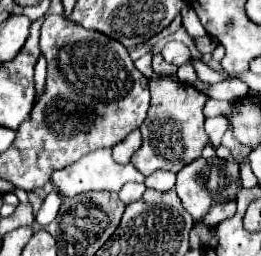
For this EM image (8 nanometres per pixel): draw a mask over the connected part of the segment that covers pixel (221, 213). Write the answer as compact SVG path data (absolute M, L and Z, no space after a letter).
M235 203L217 205L217 207L213 207L213 209L211 209L211 213L207 213L205 221L201 221L201 223L215 225L215 223L219 223L219 221L223 221L223 219L229 219L229 217L233 217L233 213L235 213Z

